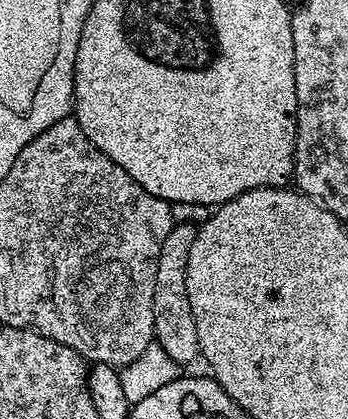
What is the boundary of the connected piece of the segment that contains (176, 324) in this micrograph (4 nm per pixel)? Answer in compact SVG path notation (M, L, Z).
M185 222L174 225L159 248L159 264L155 268L155 304L153 305L153 337L179 364L198 361L199 332L195 332L195 316L191 312L191 300L187 296L187 256L191 256L191 244L195 244L197 226Z

